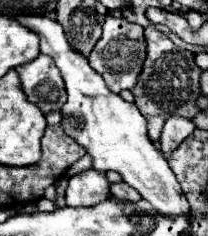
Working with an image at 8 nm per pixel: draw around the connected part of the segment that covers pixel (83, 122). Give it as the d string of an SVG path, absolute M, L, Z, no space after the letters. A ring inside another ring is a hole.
M18 16L16 20L38 32L42 54L52 56L60 68L68 90L68 100L62 108L60 124L62 130L80 146L84 146L88 156L92 156L92 168L100 172L118 172L126 184L136 188L144 200L154 204L154 208L160 208L162 214L180 216L188 212L190 204L182 194L164 154L150 142L146 132L146 118L140 114L140 110L134 104L122 100L118 94L110 92L102 76L90 68L88 60L82 60L78 52L70 52L70 44L66 44L62 26L56 20L48 16Z

